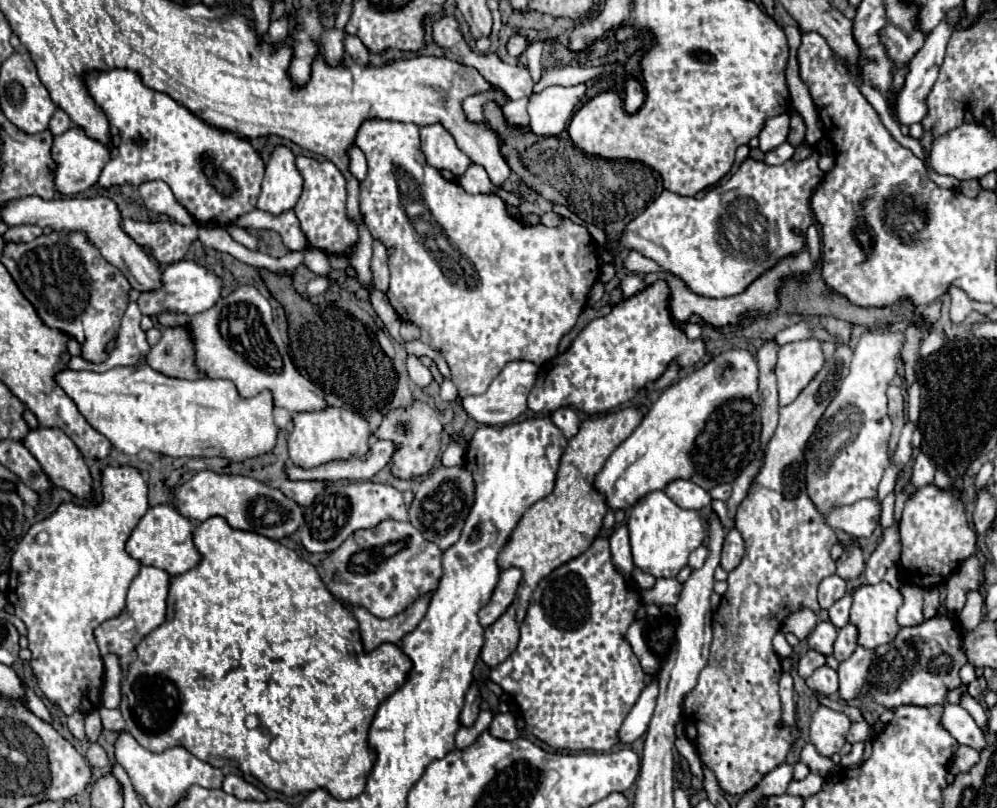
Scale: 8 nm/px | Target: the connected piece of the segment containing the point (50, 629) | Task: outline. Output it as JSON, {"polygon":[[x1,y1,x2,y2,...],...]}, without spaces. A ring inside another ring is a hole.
{"polygon":[[109,465,101,473,101,493,103,499,93,505,75,505,71,501,61,503,55,513,31,525,11,557,11,581,7,599,15,607,15,615,27,625,29,651,33,653,29,663,33,667,37,683,45,697,57,703,65,715,71,715,73,711,89,713,99,707,103,661,93,639,93,629,101,621,121,613,121,609,125,607,127,589,141,567,139,561,127,555,125,541,149,509,149,485,145,477,135,467]]}

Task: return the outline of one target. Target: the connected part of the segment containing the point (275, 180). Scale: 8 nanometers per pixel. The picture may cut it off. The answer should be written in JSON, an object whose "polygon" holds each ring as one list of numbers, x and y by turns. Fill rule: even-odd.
{"polygon":[[277,147,265,169,257,209,269,211,271,215,291,211,301,195,301,187,303,179,295,169,293,153,287,147]]}

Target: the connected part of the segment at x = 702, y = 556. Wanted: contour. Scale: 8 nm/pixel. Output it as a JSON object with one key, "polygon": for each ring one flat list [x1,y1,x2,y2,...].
{"polygon":[[705,545,697,547,691,555,689,555,689,567,703,567,705,559,709,557,709,549]]}

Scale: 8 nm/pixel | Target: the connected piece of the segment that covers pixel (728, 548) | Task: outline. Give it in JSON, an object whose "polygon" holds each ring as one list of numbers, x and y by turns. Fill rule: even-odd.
{"polygon":[[733,527,729,529,725,543,723,543,723,555,721,555,721,567,725,571,733,571,741,559,745,557,745,545,743,545,743,537,741,533]]}

